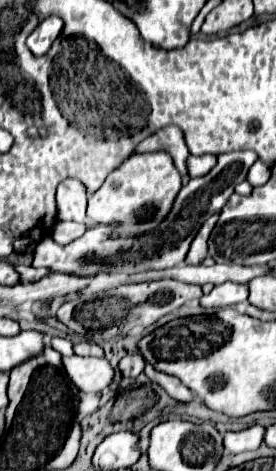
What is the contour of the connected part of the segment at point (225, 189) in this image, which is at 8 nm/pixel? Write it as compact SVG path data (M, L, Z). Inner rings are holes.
M240 150L232 154L220 154L216 168L206 176L192 178L178 192L172 210L168 216L150 232L142 236L114 236L110 226L94 226L84 232L82 238L74 240L68 246L56 244L52 238L42 240L40 248L34 252L34 268L48 268L50 274L74 274L74 276L94 276L94 274L136 274L146 270L164 270L174 268L186 258L190 242L196 232L212 214L218 214L220 208L234 194L234 186L246 180L250 166L258 160L258 154L252 150Z

